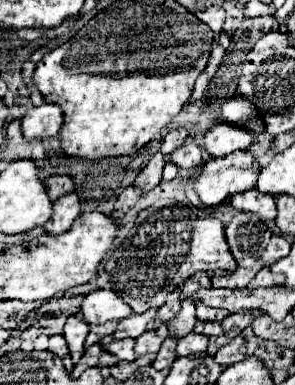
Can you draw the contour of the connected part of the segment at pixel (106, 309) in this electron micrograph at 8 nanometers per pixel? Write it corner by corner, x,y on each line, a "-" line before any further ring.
110,289
90,291
82,301
82,317
86,323
108,323
128,317
132,309

